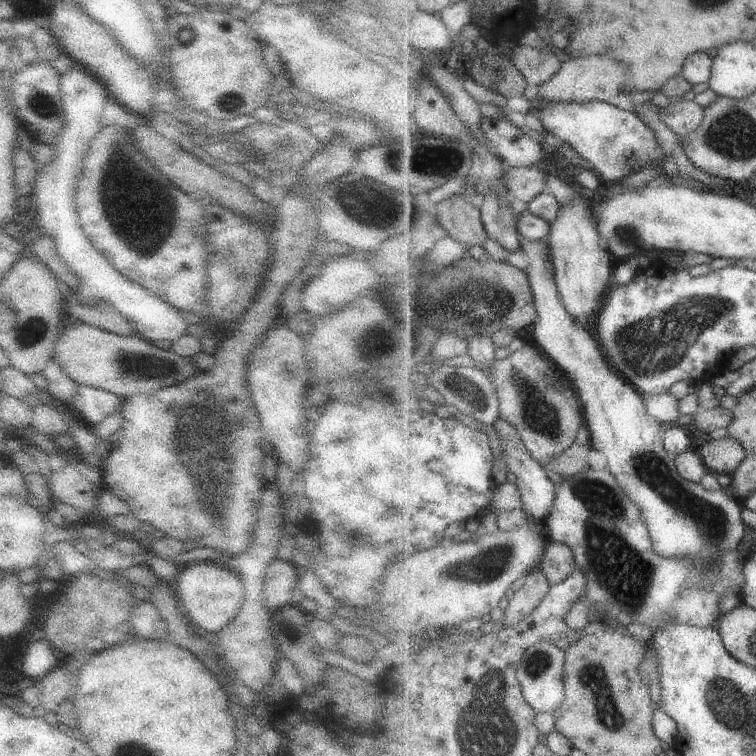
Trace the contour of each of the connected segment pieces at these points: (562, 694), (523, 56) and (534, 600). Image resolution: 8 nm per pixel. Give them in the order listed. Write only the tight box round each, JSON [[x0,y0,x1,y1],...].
[[520,641,567,713],[513,43,562,88],[500,567,554,629]]

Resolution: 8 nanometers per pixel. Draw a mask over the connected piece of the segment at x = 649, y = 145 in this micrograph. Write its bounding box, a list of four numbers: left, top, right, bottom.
[535,101,662,184]

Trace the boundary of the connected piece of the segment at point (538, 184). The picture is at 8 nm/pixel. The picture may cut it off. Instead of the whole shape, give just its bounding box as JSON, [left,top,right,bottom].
[506,167,548,207]

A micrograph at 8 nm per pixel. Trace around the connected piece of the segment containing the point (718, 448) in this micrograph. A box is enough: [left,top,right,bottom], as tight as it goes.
[699,436,749,476]

